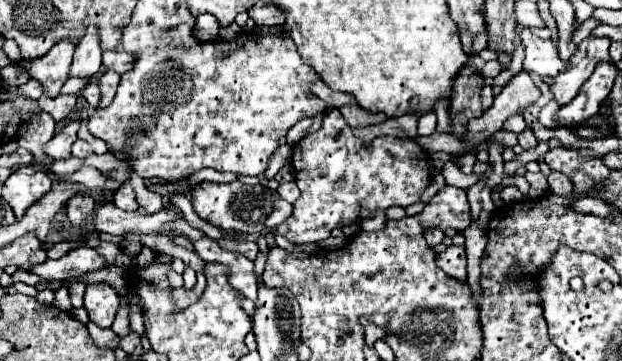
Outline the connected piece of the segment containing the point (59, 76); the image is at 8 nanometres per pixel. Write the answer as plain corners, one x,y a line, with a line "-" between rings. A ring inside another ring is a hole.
60,41
56,47
52,47
52,51
38,59
20,61
20,67
28,73
30,79
38,81
44,87
44,93
48,97
56,97
60,93
60,87
68,79
68,67
74,49
76,47
70,41

